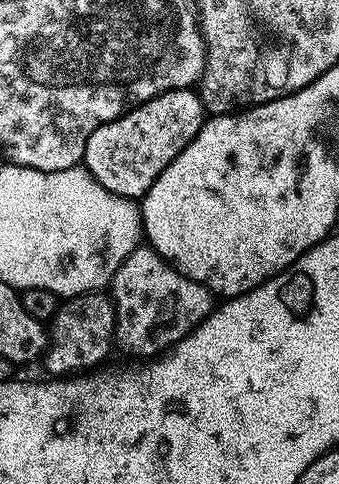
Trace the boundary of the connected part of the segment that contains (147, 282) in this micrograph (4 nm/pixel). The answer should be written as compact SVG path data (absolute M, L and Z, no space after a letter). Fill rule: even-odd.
M145 243L133 249L115 271L111 296L117 316L113 328L116 344L133 353L149 353L145 355L160 354L182 341L215 308L214 294L207 286L182 275Z

